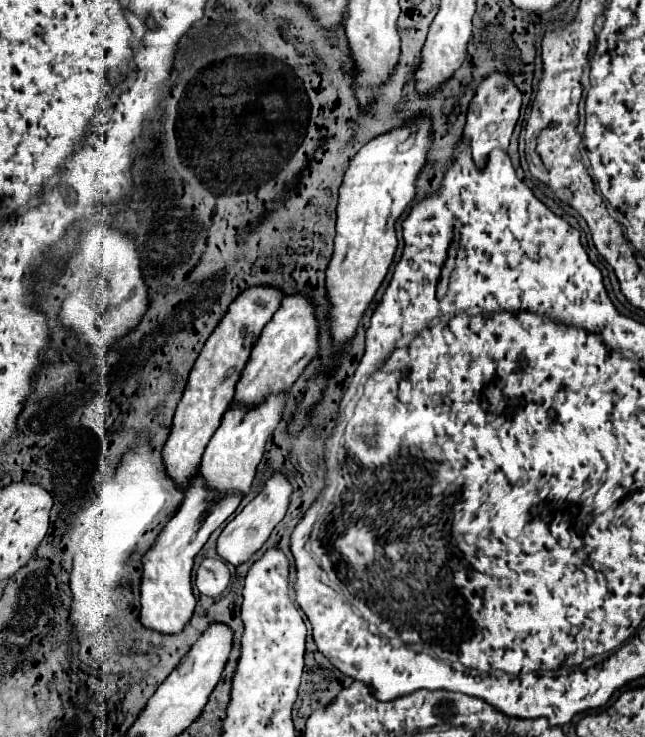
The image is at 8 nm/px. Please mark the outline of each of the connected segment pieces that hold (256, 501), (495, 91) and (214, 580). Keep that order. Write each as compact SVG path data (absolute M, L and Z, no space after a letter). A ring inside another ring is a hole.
M273 472L269 476L269 480L265 482L263 490L223 528L223 532L221 532L219 540L217 540L219 556L223 560L227 560L229 564L233 564L233 566L239 566L245 560L249 560L251 554L257 552L265 544L265 540L273 532L273 528L287 514L287 508L289 508L289 502L291 502L291 494L293 494L291 480L283 472Z
M493 72L487 80L483 80L477 88L477 94L473 96L467 112L467 124L463 138L469 144L471 156L475 166L481 170L487 164L487 158L493 150L507 150L513 128L519 120L519 110L521 110L521 92L517 86L503 74Z
M203 558L197 570L197 588L201 594L216 598L224 592L224 584L229 584L231 573L228 564L220 558Z

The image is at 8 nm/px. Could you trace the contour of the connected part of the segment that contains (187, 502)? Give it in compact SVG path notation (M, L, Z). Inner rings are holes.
M199 470L195 476L191 476L191 482L185 490L185 500L183 500L179 512L173 516L173 520L159 534L153 548L143 558L141 614L139 614L143 626L165 632L165 634L175 634L175 632L181 632L185 628L185 624L189 622L189 618L193 616L193 610L195 610L195 598L191 592L191 570L193 570L195 556L203 548L203 544L209 540L209 536L237 510L241 500L243 500L241 492L231 492L231 496L223 496L223 500L211 500L211 488L207 488L207 480L203 480L203 476L199 476Z

